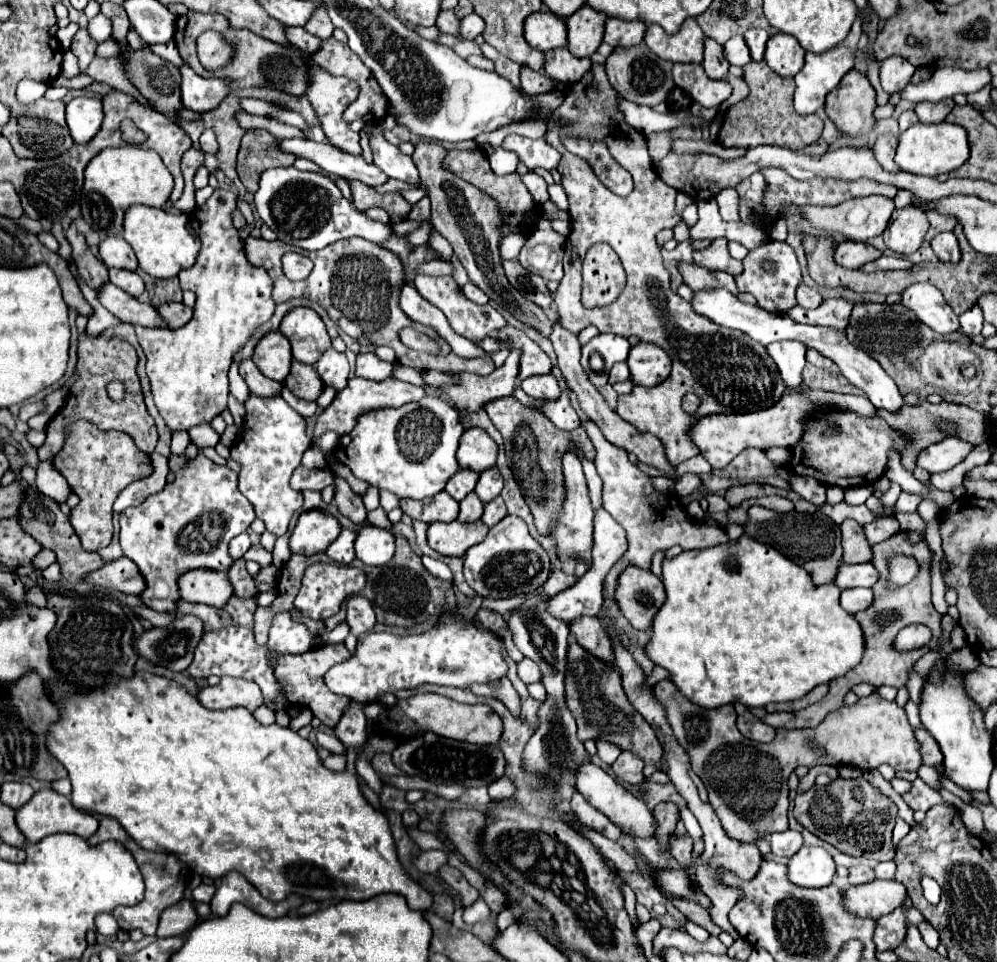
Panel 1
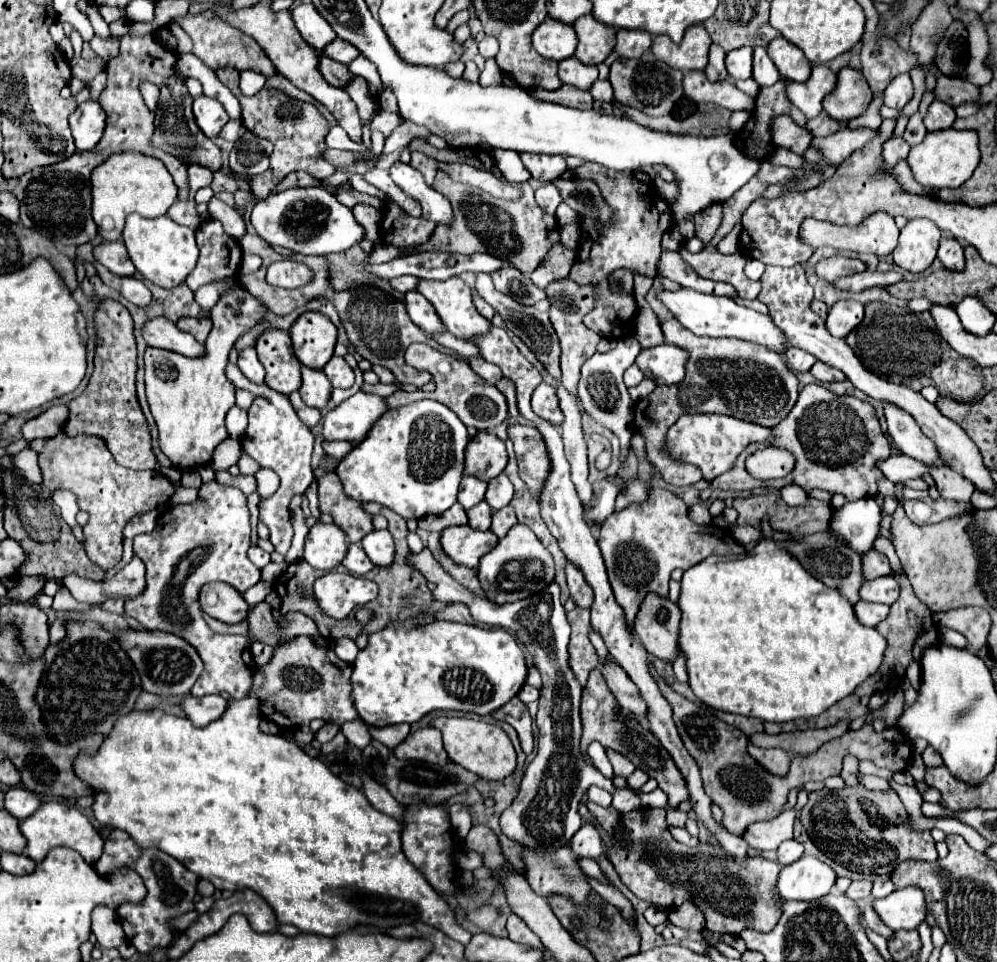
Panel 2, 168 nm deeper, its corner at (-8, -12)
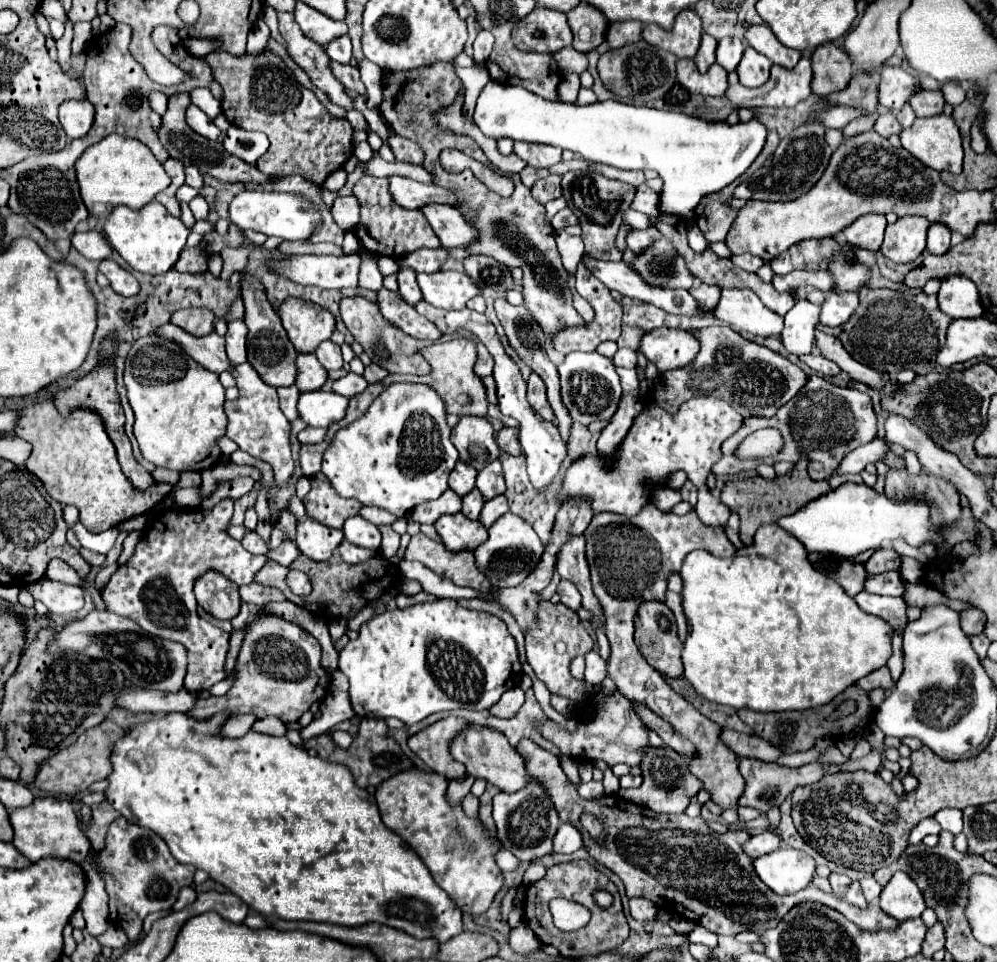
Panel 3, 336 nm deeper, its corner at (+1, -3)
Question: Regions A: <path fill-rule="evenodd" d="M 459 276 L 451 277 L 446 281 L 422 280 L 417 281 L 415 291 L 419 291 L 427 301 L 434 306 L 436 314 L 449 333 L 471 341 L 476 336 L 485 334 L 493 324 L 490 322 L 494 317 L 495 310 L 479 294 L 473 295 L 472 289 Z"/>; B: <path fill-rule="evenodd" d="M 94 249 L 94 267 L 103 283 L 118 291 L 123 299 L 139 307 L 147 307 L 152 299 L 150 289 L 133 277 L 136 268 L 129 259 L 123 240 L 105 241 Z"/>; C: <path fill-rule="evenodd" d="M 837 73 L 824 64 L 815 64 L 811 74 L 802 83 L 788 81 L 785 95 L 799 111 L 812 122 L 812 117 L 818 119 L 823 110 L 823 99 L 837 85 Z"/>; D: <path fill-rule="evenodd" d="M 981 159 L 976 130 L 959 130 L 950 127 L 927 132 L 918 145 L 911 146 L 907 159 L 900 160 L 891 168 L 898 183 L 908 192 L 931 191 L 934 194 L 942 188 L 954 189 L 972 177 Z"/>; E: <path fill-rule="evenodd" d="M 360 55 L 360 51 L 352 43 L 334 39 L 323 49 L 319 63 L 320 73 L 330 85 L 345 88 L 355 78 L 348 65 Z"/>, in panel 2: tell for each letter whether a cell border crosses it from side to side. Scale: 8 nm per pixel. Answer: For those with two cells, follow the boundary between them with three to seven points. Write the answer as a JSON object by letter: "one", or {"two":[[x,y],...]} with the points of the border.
{"A":{"two":[[473,295],[472,302],[475,308],[489,320]]},"B":{"two":[[95,261],[100,262],[116,274],[132,276]]},"C":"one","D":{"two":[[907,159],[906,161],[913,178],[926,190]]},"E":{"two":[[322,54],[330,56],[337,62],[347,66]]}}

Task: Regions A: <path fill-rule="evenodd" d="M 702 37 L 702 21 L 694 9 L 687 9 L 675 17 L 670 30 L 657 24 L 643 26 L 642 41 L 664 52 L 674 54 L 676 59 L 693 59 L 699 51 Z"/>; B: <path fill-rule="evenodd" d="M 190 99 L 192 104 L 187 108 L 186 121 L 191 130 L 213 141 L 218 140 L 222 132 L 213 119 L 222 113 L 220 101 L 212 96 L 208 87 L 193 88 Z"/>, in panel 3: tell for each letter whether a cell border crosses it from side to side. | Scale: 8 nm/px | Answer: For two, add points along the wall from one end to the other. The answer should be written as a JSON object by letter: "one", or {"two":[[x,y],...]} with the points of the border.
{"A":"one","B":{"two":[[192,103],[195,102],[212,119]]}}

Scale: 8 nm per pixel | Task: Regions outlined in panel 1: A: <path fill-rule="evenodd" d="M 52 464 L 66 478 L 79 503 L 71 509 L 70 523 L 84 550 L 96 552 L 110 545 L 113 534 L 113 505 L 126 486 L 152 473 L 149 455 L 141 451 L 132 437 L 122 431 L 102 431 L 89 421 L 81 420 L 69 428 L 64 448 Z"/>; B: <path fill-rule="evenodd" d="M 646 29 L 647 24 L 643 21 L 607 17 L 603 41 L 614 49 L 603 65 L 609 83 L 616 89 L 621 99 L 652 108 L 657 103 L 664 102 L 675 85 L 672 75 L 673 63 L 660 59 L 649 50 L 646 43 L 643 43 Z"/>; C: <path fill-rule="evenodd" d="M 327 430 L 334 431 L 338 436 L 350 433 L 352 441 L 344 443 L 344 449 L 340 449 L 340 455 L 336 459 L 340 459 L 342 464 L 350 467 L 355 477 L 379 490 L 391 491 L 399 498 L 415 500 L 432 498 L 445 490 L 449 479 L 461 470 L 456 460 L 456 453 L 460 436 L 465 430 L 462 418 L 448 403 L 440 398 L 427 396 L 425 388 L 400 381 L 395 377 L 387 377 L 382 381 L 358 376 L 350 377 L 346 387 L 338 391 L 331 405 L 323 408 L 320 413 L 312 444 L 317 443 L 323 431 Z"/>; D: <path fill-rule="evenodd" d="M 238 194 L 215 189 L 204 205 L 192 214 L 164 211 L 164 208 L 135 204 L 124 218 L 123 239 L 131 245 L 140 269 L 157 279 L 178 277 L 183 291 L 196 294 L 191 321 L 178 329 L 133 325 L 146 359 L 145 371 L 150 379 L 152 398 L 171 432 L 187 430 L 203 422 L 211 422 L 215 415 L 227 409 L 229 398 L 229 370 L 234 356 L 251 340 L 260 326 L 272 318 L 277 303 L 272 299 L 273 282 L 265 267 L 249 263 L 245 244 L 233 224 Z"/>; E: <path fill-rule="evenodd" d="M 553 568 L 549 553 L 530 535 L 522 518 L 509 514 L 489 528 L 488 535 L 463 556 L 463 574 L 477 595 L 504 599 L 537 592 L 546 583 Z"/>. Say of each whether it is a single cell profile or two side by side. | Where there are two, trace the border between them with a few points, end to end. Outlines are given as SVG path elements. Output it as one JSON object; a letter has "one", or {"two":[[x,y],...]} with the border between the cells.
{"A":"one","B":{"two":[[642,42],[640,41],[634,46],[614,48]]},"C":{"two":[[426,396],[402,406],[376,408],[365,412],[350,432]]},"D":{"two":[[188,215],[194,233],[199,239],[200,247],[193,265],[184,268],[177,276]]},"E":"one"}

